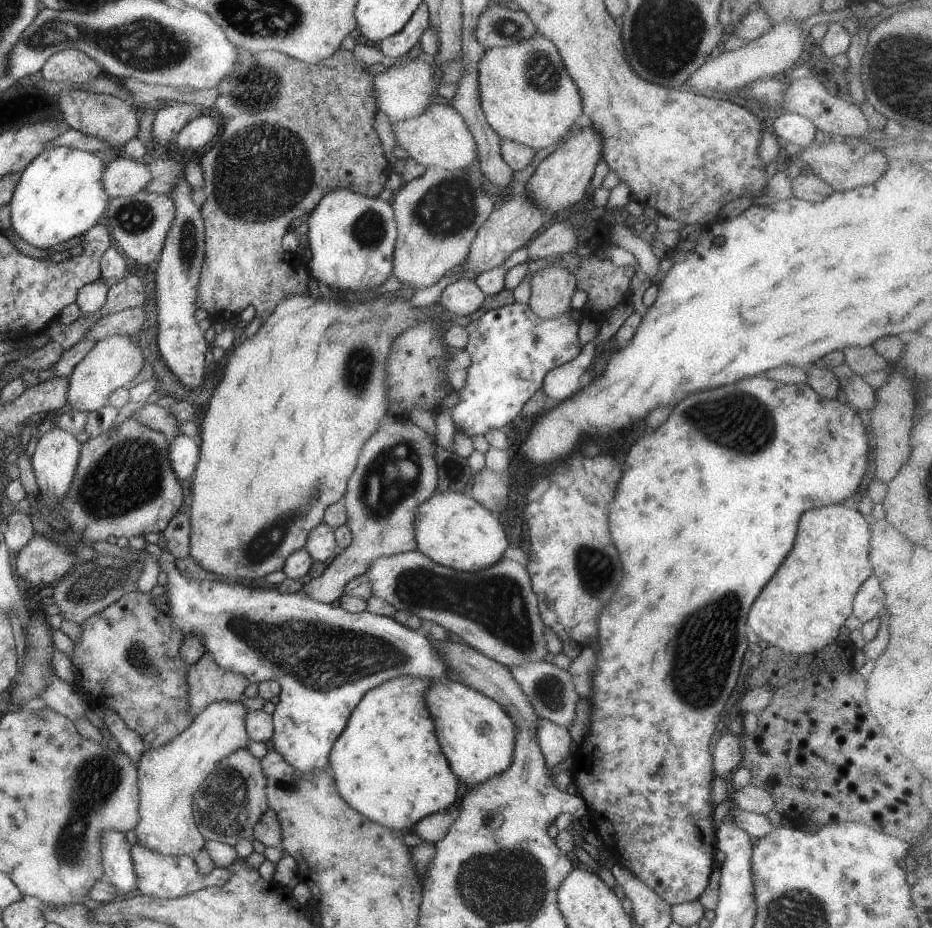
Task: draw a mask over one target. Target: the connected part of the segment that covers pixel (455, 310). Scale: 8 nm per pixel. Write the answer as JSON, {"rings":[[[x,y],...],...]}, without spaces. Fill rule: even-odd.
{"rings":[[[459,279],[454,284],[447,284],[440,296],[440,303],[450,313],[465,317],[480,310],[485,298],[486,295],[473,279]]]}

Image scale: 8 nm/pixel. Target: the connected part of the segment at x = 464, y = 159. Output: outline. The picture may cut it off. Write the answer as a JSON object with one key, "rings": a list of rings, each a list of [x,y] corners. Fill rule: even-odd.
{"rings":[[[430,104],[420,116],[391,123],[396,142],[403,150],[409,153],[410,158],[423,164],[438,169],[462,170],[473,165],[478,165],[478,144],[468,130],[464,118],[450,105]]]}

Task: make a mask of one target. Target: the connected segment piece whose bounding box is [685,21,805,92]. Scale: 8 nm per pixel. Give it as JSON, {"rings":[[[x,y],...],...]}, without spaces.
{"rings":[[[804,21],[776,24],[746,46],[724,51],[714,58],[710,57],[694,74],[690,75],[685,87],[690,90],[696,88],[704,92],[713,90],[730,92],[730,90],[740,90],[746,84],[766,76],[783,76],[795,66],[794,64],[804,50],[804,43]]]}

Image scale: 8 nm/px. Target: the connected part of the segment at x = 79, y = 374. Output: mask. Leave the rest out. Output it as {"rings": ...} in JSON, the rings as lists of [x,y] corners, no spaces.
{"rings":[[[110,336],[96,343],[84,356],[69,376],[67,406],[79,411],[95,411],[105,408],[109,394],[122,388],[142,370],[144,357],[139,342],[132,342],[128,336]]]}

